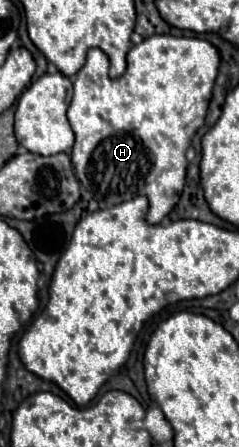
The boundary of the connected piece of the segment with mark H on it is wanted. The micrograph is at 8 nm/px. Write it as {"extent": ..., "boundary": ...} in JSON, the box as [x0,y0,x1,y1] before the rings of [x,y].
{"extent":[67,35,219,225],"boundary":[[[153,35],[143,39],[139,45],[133,45],[129,51],[129,63],[127,63],[127,71],[117,77],[117,79],[109,79],[107,71],[109,71],[109,59],[101,49],[89,49],[87,53],[87,61],[81,67],[81,71],[75,75],[73,79],[73,99],[71,105],[67,109],[67,117],[71,123],[71,129],[75,133],[75,145],[71,149],[71,163],[75,167],[75,175],[79,179],[79,183],[103,205],[117,205],[123,201],[129,201],[137,195],[145,195],[149,199],[149,213],[147,213],[147,223],[149,225],[157,225],[179,201],[179,195],[183,191],[185,185],[185,169],[187,169],[187,159],[185,159],[185,151],[189,147],[191,137],[195,135],[195,131],[203,125],[205,121],[205,113],[207,113],[207,105],[211,99],[211,89],[217,77],[217,67],[219,67],[219,51],[205,39],[197,39],[197,37],[173,37],[173,35]]]}

